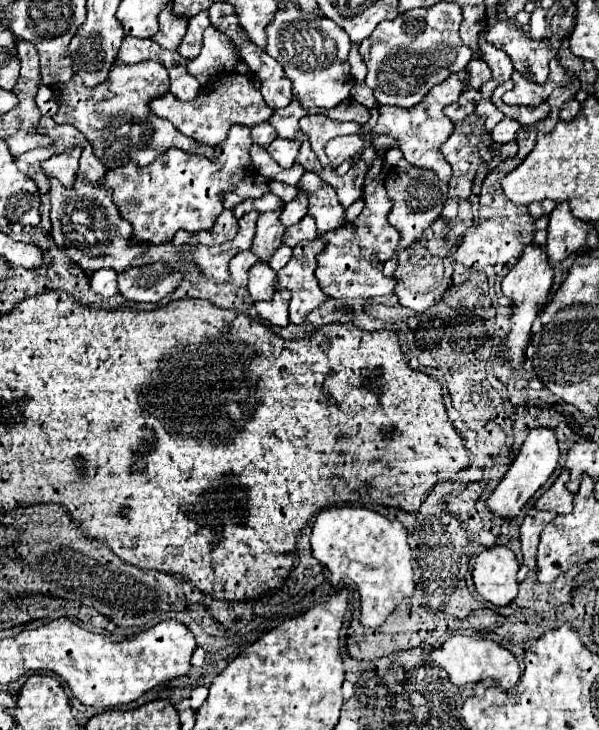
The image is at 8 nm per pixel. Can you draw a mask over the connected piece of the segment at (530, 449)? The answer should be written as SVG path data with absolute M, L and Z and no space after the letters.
M539 427L539 429L533 429L529 433L529 437L525 439L519 455L513 459L509 471L505 473L505 477L499 481L499 485L495 487L495 491L489 495L489 499L485 501L487 509L497 515L497 517L503 517L503 519L515 519L519 515L519 511L527 505L527 501L537 493L539 487L543 487L547 483L547 479L551 477L551 473L555 471L557 467L557 461L559 461L559 445L557 445L557 439L555 439L555 433L553 429L547 429L547 427Z

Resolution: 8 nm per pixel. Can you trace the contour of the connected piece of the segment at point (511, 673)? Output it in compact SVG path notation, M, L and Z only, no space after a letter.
M453 635L449 637L441 649L435 649L429 655L429 663L443 667L449 675L449 681L455 683L455 687L465 687L469 683L479 683L479 681L491 681L497 683L503 691L511 691L515 683L519 681L519 665L515 657L499 647L493 641L485 641L479 637L469 637L469 635Z

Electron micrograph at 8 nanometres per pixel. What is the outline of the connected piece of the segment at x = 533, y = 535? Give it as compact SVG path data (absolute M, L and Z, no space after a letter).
M529 509L525 521L521 523L519 529L519 541L521 541L521 551L523 551L523 563L529 569L535 569L537 565L537 545L539 545L539 535L545 529L549 521L553 521L557 515L553 511L539 511L539 509Z

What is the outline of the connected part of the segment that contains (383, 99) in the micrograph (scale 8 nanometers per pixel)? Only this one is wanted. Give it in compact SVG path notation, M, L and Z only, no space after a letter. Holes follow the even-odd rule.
M439 1L429 9L401 13L393 21L381 21L359 45L359 53L367 65L365 83L373 89L375 99L381 105L413 107L451 73L463 71L473 53L459 37L461 21L461 7L447 1ZM437 45L447 45L451 49L437 49Z

